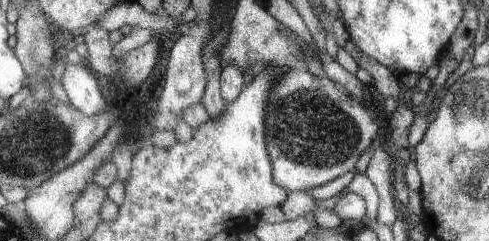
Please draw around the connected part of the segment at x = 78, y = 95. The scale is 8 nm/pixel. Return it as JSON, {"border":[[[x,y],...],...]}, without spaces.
{"border":[[[68,63],[60,81],[70,103],[88,116],[106,108],[106,98],[102,96],[101,86],[94,75],[96,74],[85,66]]]}

